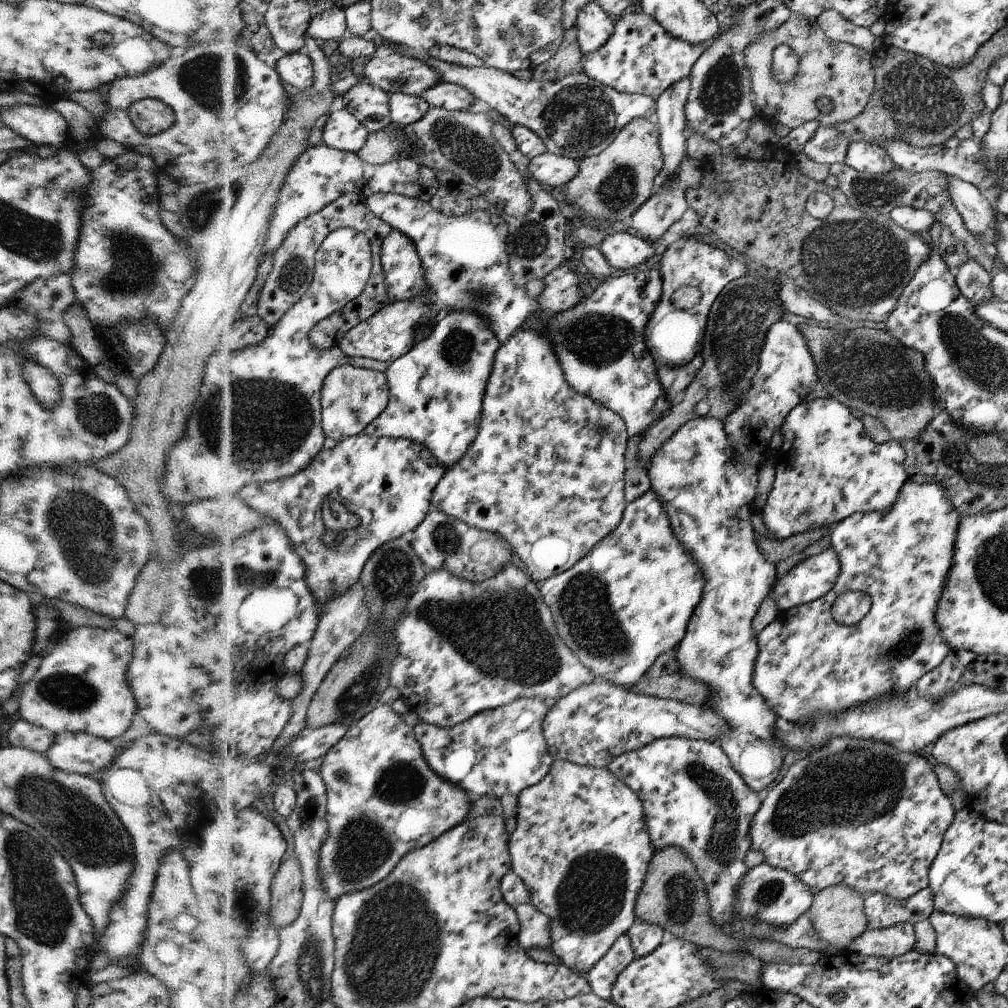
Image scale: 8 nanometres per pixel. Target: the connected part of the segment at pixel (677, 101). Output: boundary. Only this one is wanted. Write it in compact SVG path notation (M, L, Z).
M686 75L672 87L658 96L655 101L655 121L660 129L661 151L664 153L664 164L656 187L665 185L669 178L676 174L678 166L687 157L686 139L690 132L687 130L684 107L690 92L690 79Z

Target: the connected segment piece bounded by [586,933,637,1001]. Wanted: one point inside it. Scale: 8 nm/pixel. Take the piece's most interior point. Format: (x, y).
(603, 976)

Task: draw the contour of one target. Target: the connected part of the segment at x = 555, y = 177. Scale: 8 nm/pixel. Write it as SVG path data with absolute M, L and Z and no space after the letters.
M546 152L529 162L526 175L530 182L538 181L548 189L562 187L579 174L579 162L567 156Z

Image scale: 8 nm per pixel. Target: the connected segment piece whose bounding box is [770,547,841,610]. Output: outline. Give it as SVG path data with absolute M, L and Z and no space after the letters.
M830 547L820 554L810 556L810 566L798 566L794 574L790 572L782 579L778 578L770 593L780 610L790 610L812 603L830 592L840 574L841 560Z

